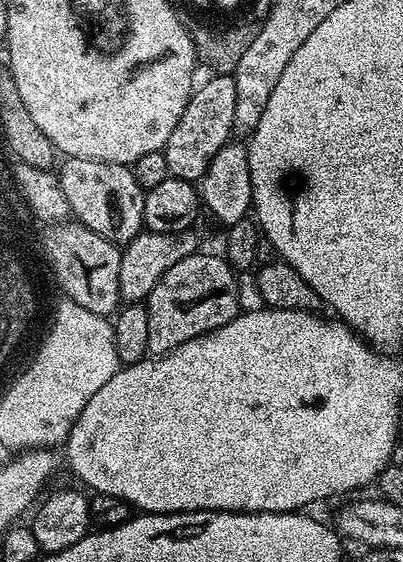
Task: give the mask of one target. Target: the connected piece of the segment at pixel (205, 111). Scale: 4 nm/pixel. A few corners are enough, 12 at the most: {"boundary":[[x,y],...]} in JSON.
{"boundary":[[208,76],[163,148],[196,184],[234,134],[235,81]]}

